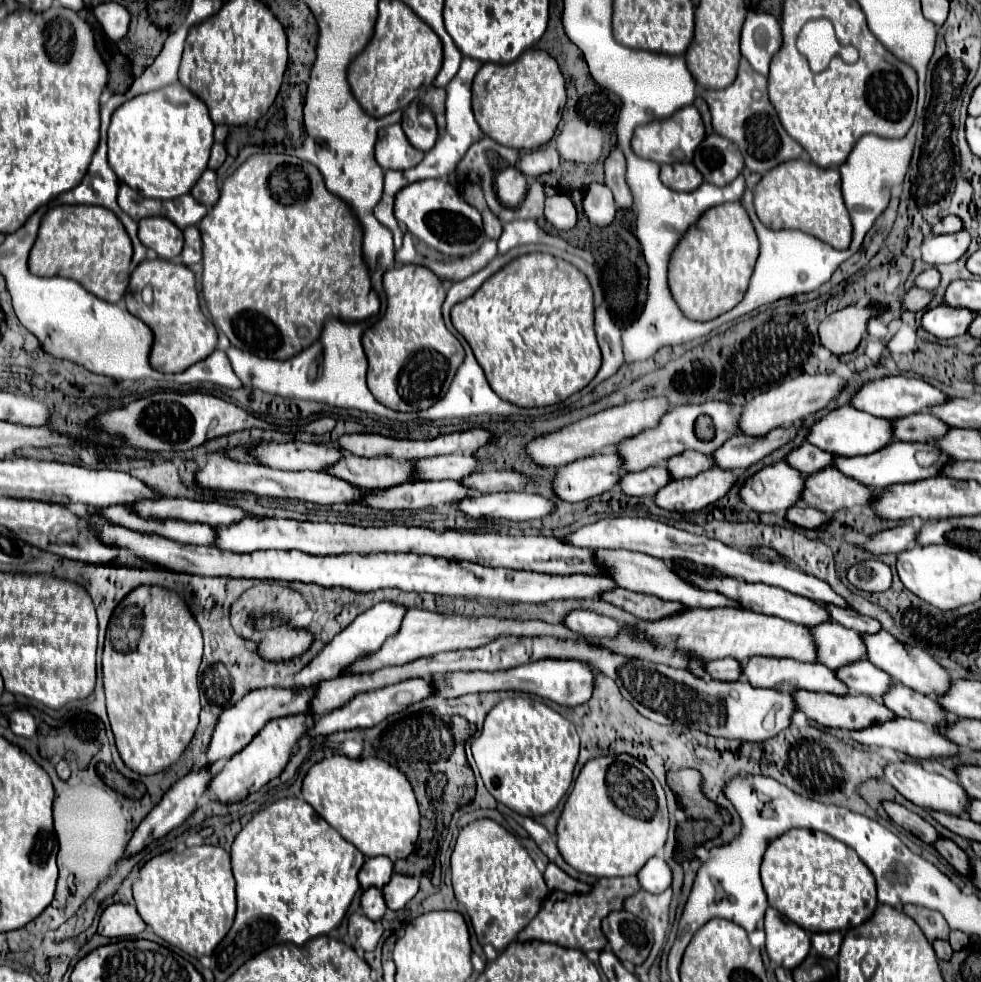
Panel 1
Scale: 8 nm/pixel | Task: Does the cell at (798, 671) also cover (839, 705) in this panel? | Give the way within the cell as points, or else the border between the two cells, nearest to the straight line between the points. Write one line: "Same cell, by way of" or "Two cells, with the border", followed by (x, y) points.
Two cells, with the border (792, 693), (796, 692), (797, 690), (810, 690), (811, 692), (826, 692), (838, 695), (848, 694), (851, 692)

